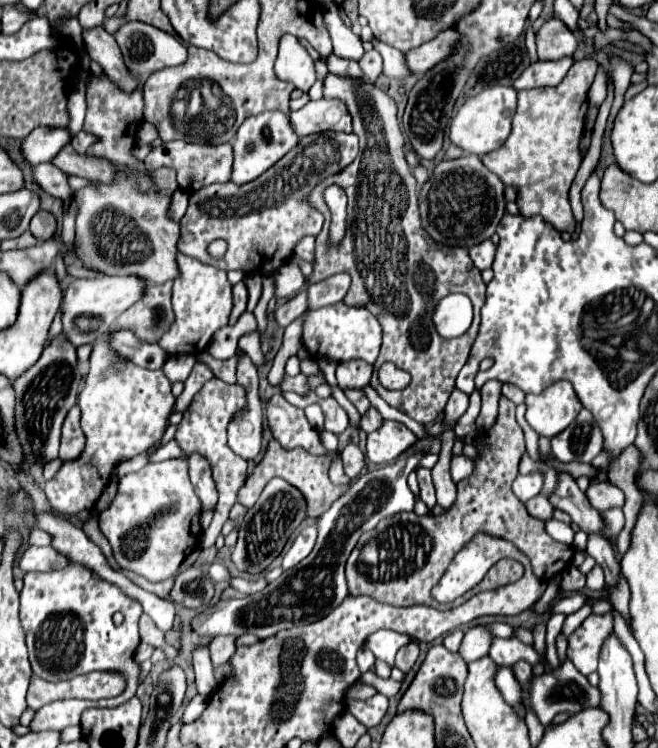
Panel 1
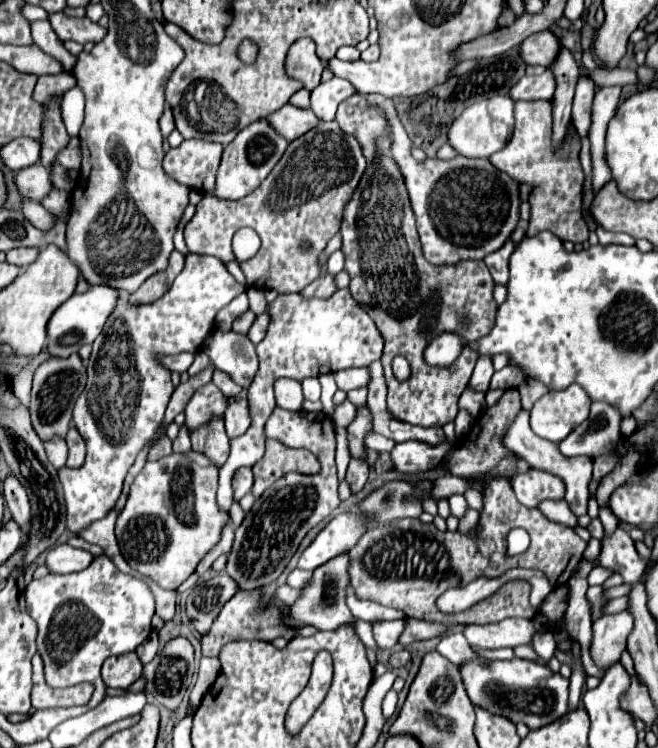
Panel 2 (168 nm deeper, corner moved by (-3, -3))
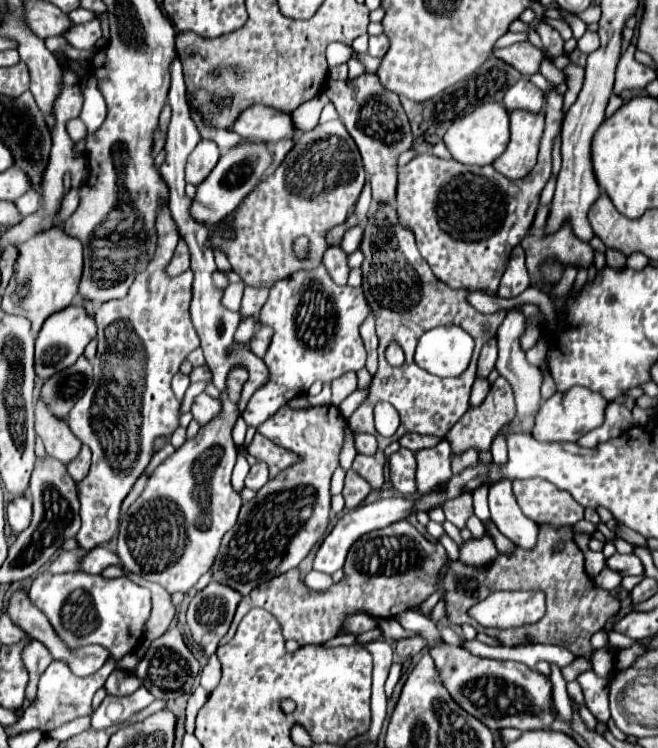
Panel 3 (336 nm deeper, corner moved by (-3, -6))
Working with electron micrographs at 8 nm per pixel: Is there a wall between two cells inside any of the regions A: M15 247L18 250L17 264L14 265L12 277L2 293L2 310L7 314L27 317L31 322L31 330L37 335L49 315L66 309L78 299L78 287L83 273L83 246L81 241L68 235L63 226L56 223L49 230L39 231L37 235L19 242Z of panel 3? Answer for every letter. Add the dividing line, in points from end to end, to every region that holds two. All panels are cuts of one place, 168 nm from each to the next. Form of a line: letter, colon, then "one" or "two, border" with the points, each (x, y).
A: one

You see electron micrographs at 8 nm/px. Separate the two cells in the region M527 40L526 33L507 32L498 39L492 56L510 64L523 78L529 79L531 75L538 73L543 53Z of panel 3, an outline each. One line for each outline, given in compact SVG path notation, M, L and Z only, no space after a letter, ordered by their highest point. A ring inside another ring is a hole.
M507 32L500 39L498 39L495 44L495 48L507 47L509 45L513 45L513 43L519 43L528 40L528 35L523 32L515 33L515 32Z
M530 41L513 43L507 47L495 48L492 56L501 59L504 63L514 67L523 78L529 79L531 75L538 73L543 53L534 47Z

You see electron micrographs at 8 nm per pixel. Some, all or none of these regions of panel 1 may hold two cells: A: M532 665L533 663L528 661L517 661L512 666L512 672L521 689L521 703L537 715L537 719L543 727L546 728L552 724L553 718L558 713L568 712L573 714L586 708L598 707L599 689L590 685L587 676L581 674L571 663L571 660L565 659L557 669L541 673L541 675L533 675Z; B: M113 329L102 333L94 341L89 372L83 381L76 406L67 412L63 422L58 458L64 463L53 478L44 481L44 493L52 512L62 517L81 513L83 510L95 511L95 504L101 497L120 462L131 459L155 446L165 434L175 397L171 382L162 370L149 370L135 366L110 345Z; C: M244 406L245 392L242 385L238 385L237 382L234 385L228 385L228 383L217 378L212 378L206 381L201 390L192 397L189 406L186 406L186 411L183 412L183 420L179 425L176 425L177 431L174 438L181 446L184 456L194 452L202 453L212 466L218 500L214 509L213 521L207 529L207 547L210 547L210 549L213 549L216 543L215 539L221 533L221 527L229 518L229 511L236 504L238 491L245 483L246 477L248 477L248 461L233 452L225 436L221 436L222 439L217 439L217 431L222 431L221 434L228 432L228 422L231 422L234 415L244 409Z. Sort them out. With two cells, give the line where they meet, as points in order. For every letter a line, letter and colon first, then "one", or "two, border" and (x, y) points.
A: one
B: two, border (76, 406), (79, 410), (79, 423), (83, 433), (83, 448), (75, 458), (64, 462)
C: one

